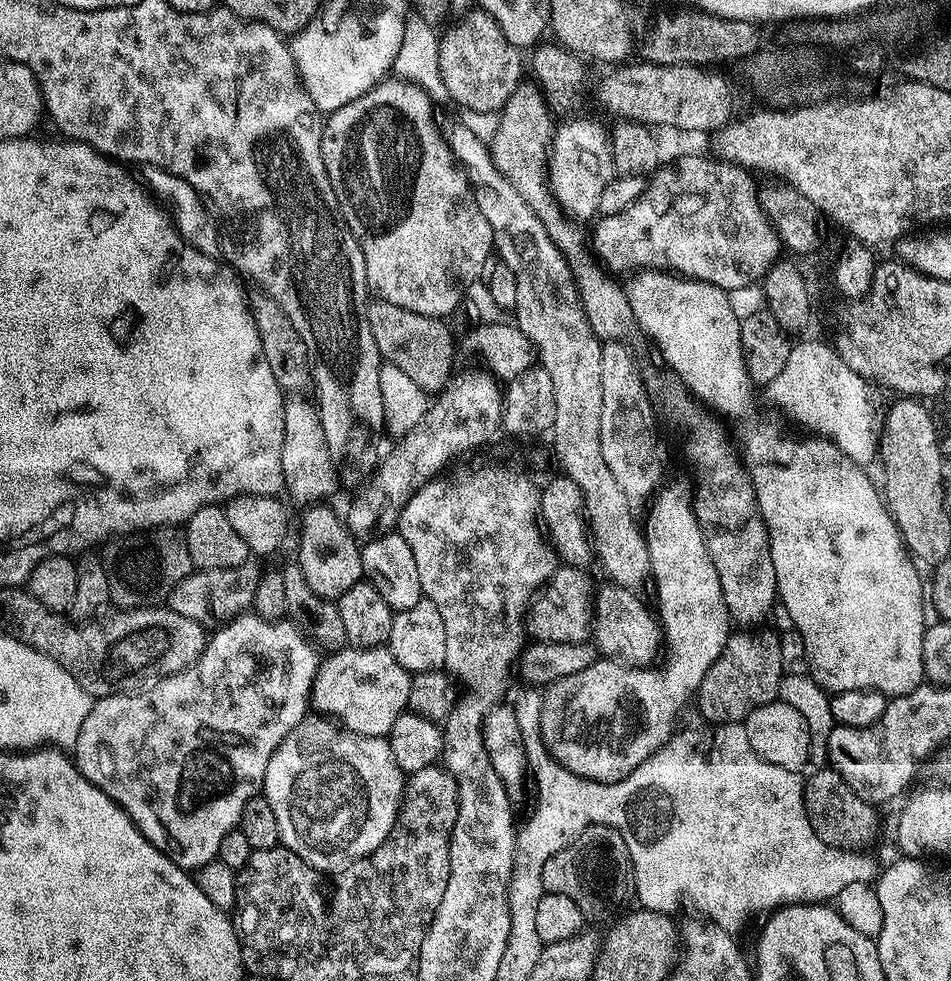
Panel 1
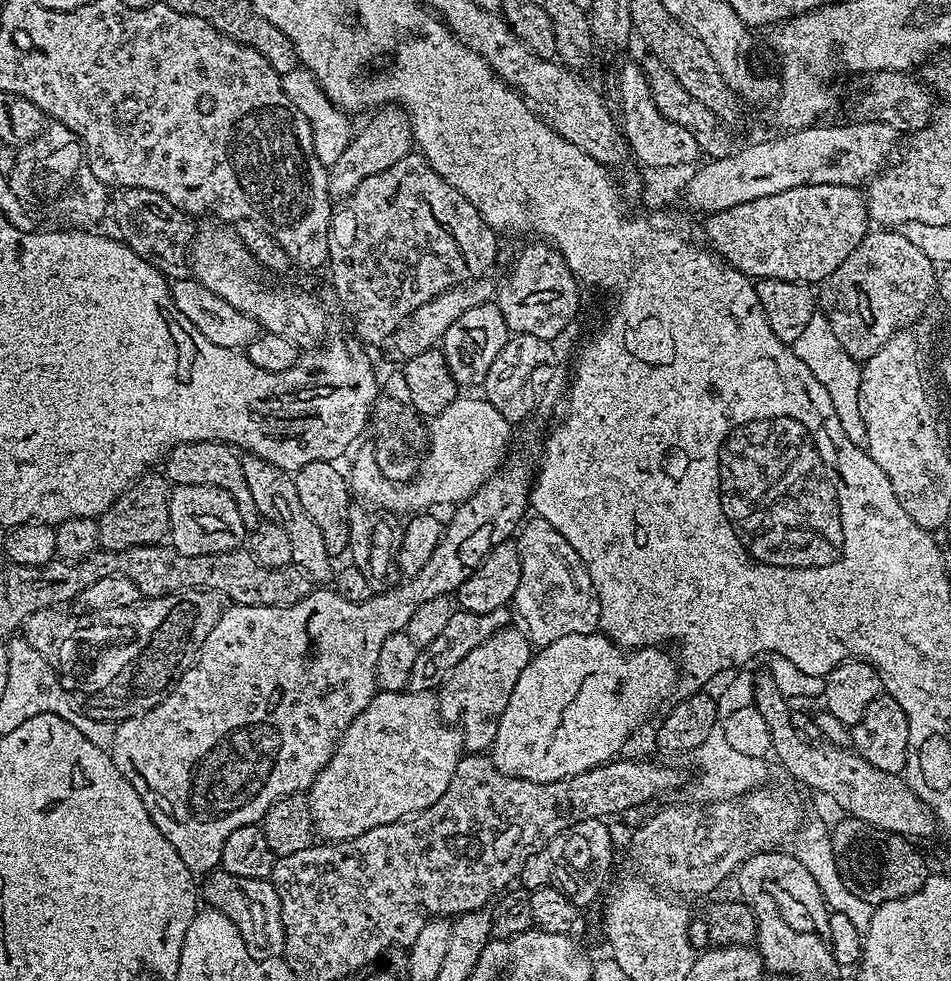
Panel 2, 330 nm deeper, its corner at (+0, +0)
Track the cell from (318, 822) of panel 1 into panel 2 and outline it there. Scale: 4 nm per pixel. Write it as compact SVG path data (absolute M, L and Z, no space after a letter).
M382 692L350 722L330 762L306 793L312 826L325 841L349 840L366 830L393 824L433 805L446 792L457 764L465 755L464 737L444 721L440 701L432 692Z

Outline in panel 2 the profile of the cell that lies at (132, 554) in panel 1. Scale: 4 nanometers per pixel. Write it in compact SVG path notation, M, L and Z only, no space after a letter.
M156 470L145 472L98 518L100 548L106 552L121 552L134 546L161 543L168 534L169 491L167 476Z

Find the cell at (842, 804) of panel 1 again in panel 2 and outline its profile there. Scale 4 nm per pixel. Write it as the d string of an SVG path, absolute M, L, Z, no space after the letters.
M853 816L840 819L844 820L830 828L832 853L846 890L850 890L854 898L862 898L862 902L873 906L885 904L914 894L928 881L928 864L909 837L875 828Z

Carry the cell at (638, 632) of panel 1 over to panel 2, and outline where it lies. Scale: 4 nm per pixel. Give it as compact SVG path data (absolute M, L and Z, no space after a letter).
M538 515L523 521L519 536L522 578L518 578L514 612L516 608L520 615L519 623L529 641L537 649L542 649L550 646L550 642L558 642L558 638L566 638L566 634L597 631L600 626L600 603L596 588L590 582L590 574L582 558L578 558L574 546L570 546L570 542L566 542L566 538L550 526L550 522Z

